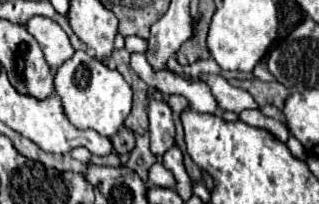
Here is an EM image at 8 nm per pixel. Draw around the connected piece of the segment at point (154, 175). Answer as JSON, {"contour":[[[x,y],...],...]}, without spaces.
{"contour":[[[161,162],[151,166],[149,182],[153,186],[161,186],[161,188],[175,188],[175,176],[171,176],[171,170],[167,170]]]}

